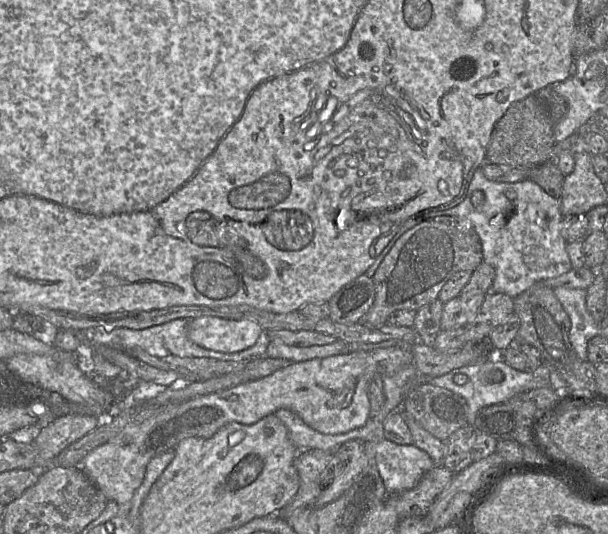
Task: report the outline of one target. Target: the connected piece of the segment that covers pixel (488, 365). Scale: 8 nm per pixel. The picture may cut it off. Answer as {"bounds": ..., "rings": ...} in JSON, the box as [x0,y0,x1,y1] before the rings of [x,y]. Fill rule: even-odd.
{"bounds":[427,353,532,425],"rings":[[[498,353],[497,358],[478,361],[467,366],[454,369],[439,377],[427,379],[427,382],[438,387],[448,389],[463,397],[467,403],[468,425],[474,425],[476,415],[480,409],[486,406],[508,403],[513,397],[524,393],[526,385],[532,380],[532,371],[518,371],[507,365]],[[494,370],[503,372],[504,379],[500,383],[488,383],[488,374]]]}

